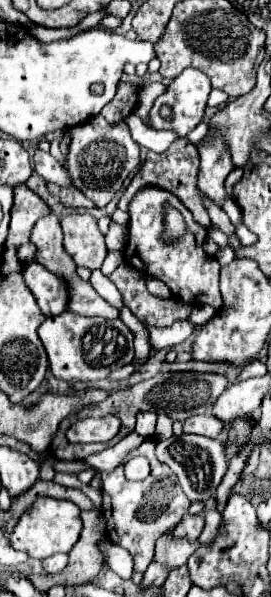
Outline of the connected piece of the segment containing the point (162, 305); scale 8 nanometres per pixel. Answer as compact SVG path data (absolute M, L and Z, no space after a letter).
M122 262L110 276L116 288L122 294L124 306L128 306L144 324L148 326L172 326L178 320L186 320L192 312L192 306L178 302L178 298L160 298L148 292L146 274L134 270L128 262Z

